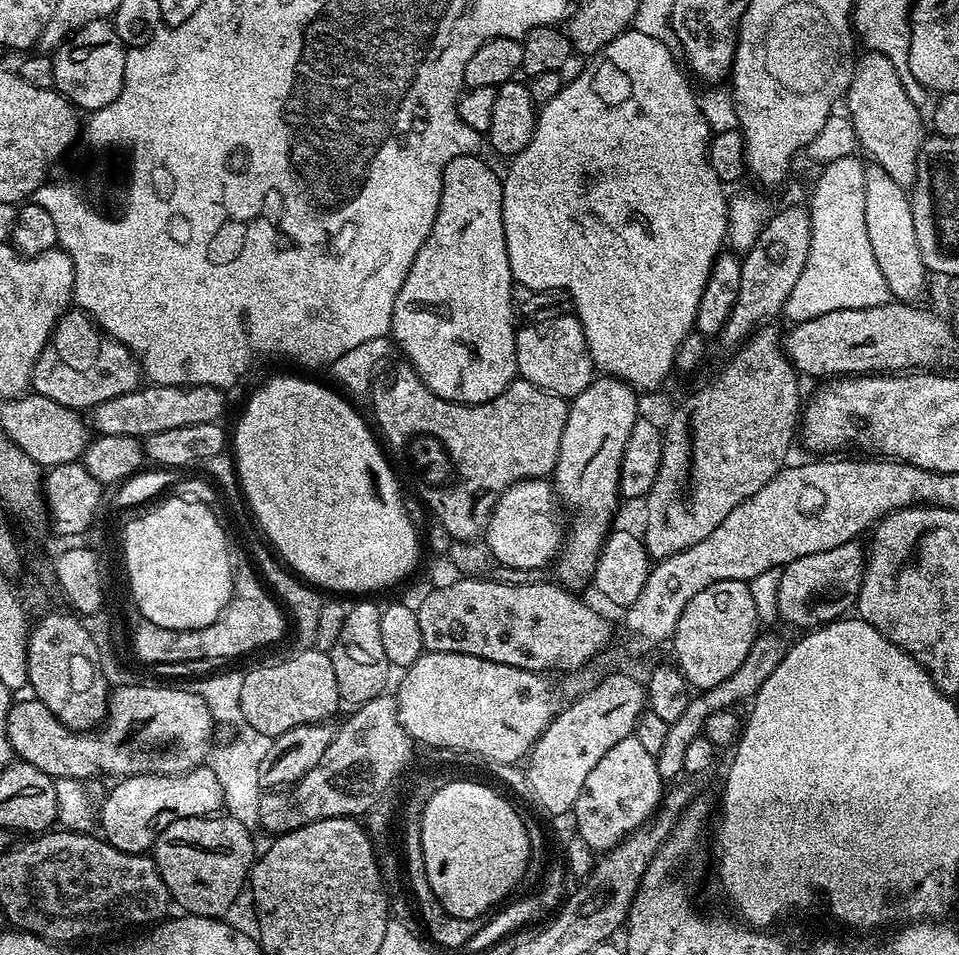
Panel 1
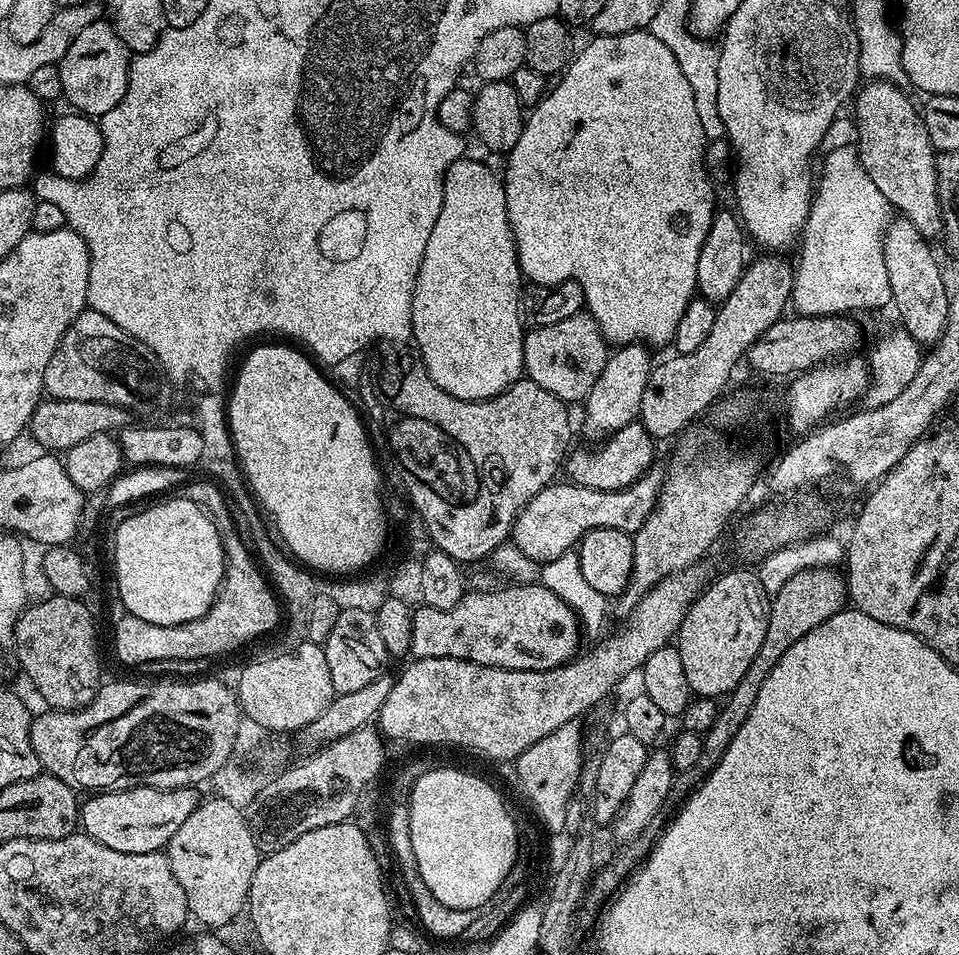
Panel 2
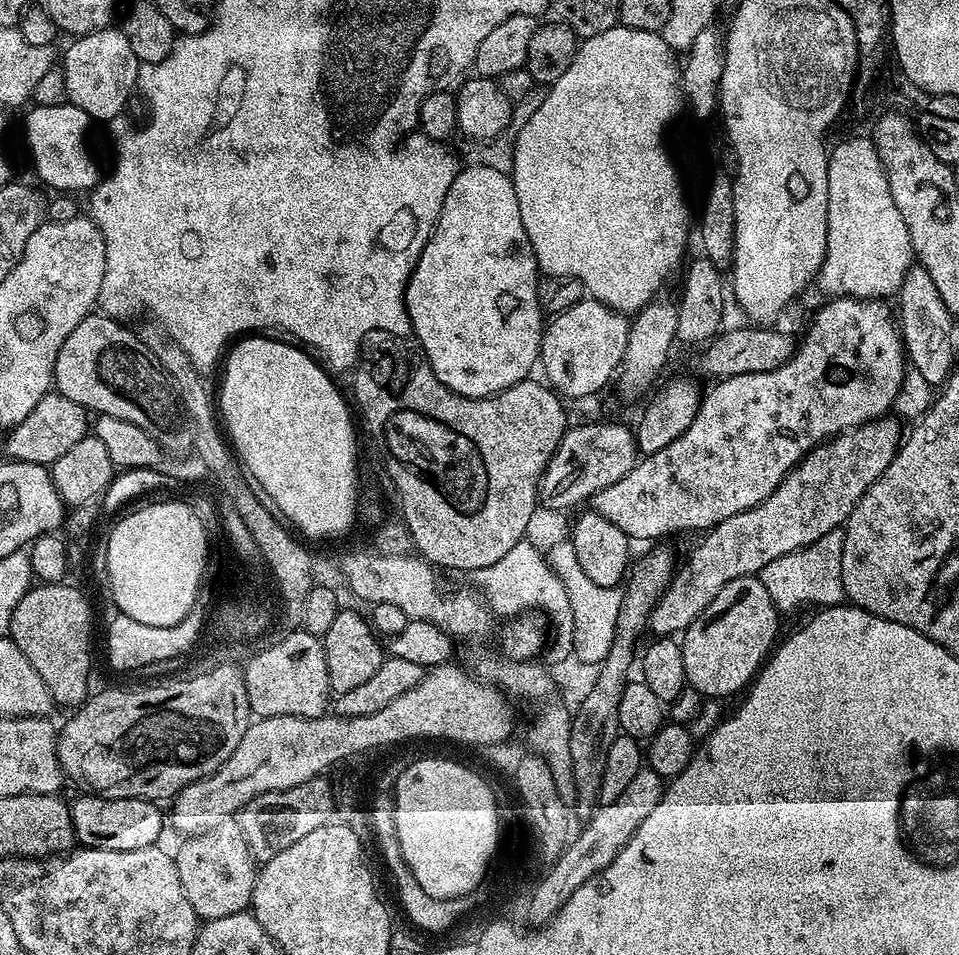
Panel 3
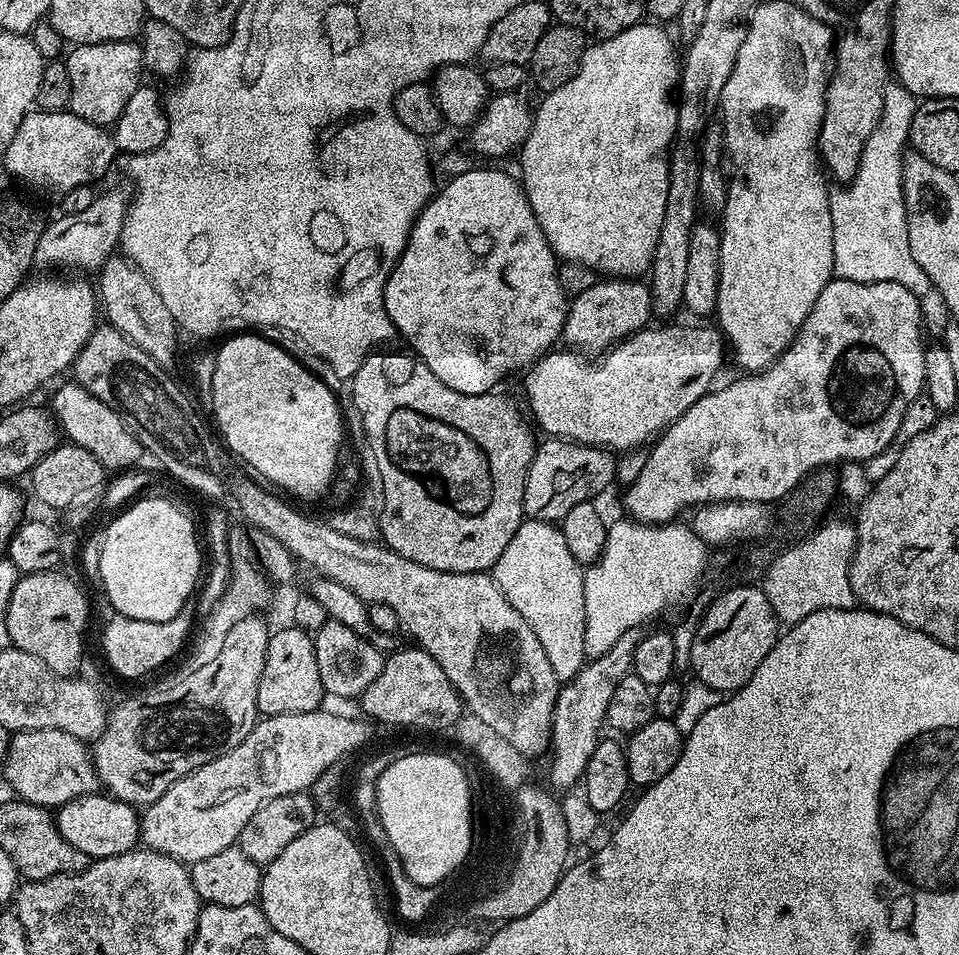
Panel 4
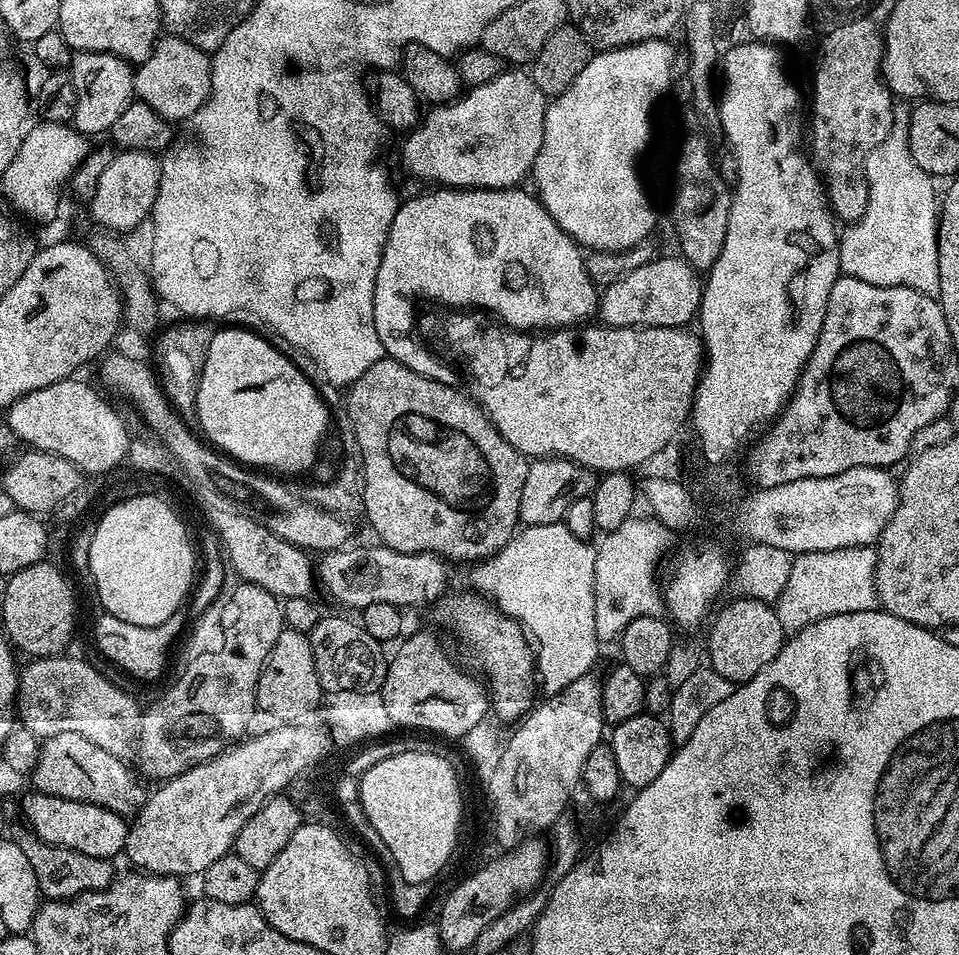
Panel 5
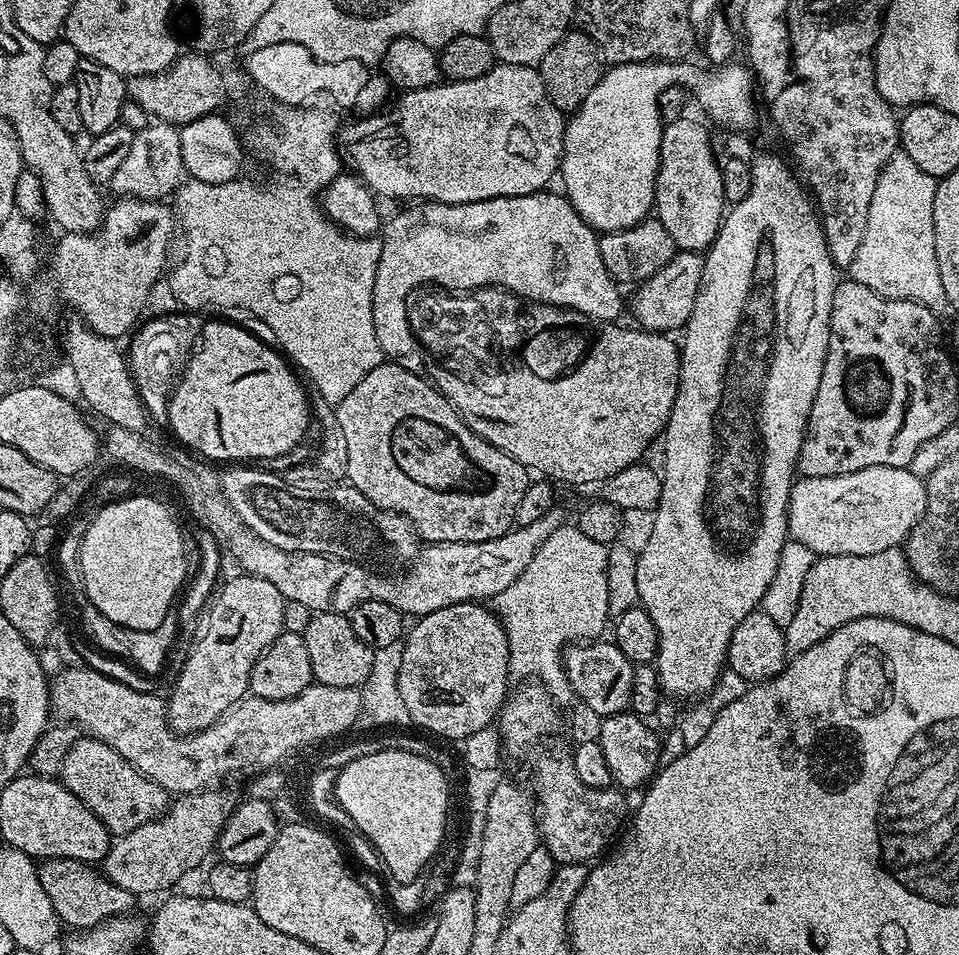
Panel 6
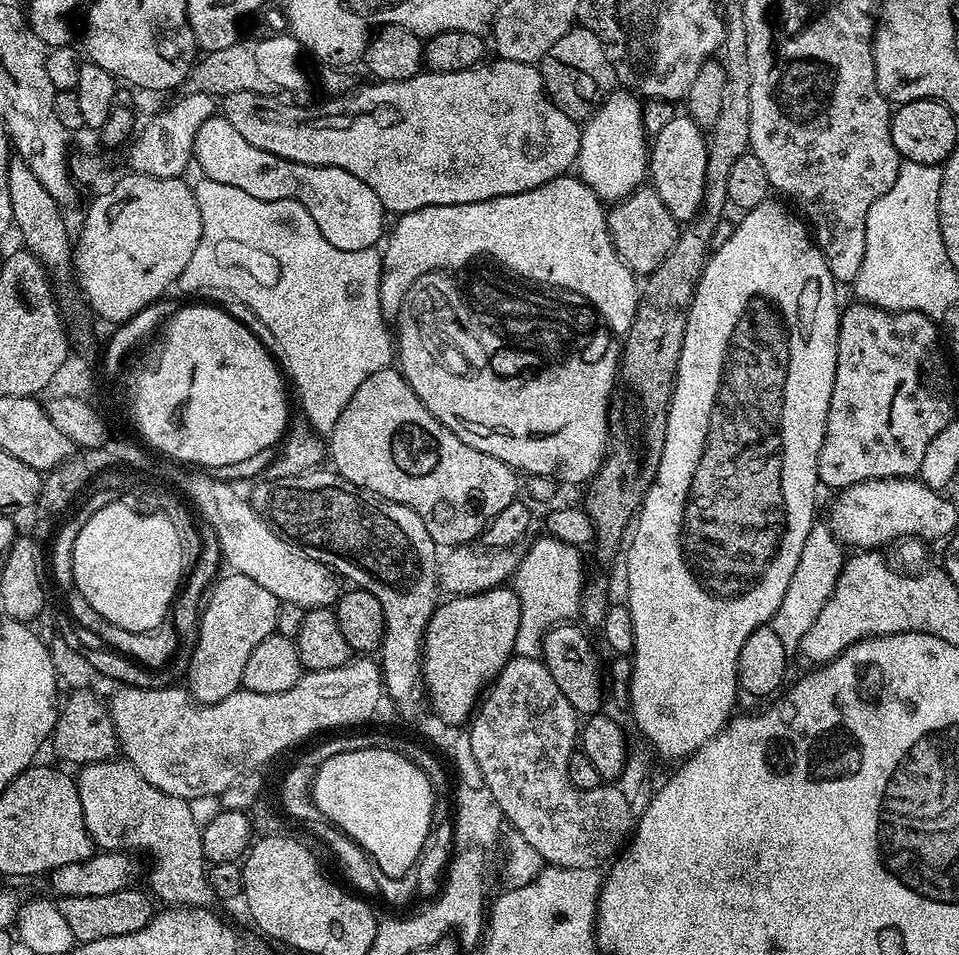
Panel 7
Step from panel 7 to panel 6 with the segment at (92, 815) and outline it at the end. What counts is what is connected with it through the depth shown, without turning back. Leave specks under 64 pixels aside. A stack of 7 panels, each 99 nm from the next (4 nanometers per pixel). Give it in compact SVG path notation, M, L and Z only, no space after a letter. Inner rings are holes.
M77 738L74 746L62 762L59 779L73 794L104 823L113 837L124 836L130 830L138 830L146 822L156 819L170 803L169 793L158 782L146 778L122 754L95 738Z

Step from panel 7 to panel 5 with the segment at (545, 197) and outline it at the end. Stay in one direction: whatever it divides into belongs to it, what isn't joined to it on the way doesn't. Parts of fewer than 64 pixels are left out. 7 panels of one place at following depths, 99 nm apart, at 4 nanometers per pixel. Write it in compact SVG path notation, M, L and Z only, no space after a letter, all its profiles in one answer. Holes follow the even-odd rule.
M437 187L435 190L428 190L425 196L416 196L397 207L394 214L394 222L390 226L390 234L386 238L386 246L382 250L382 262L378 266L378 278L374 286L374 330L378 330L378 338L384 347L385 357L389 360L402 362L410 370L422 374L431 380L437 380L443 384L455 385L457 369L451 363L445 362L441 357L435 355L431 348L425 346L414 335L414 316L412 320L412 303L416 296L420 300L437 300L440 304L448 304L452 310L483 310L496 317L501 324L517 330L555 330L558 328L571 328L585 323L587 316L597 315L598 286L586 274L584 265L585 253L579 244L554 222L554 218L540 203L539 199L531 191L523 192L523 187L515 188L446 188Z

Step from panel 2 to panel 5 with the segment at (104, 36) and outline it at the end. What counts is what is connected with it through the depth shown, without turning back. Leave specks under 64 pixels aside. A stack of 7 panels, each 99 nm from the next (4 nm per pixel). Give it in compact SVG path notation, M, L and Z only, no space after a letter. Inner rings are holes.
M76 52L70 65L74 91L78 94L78 110L74 110L72 124L87 138L112 132L112 127L134 101L135 71L127 60L114 54Z

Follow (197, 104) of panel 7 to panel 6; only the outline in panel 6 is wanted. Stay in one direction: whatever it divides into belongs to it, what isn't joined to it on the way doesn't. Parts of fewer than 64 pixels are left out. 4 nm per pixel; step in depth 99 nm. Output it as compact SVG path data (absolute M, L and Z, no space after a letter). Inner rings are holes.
M149 122L135 133L130 150L110 183L110 188L120 198L137 200L159 200L171 197L182 183L185 175L182 151L179 145L180 129L177 125L163 122Z

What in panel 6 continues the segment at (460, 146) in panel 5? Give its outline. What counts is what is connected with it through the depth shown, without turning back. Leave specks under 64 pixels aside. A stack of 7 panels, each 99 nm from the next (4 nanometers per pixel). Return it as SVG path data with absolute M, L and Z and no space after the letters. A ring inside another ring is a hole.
M493 64L486 74L478 78L465 80L449 80L425 88L409 88L403 94L397 95L383 110L356 118L353 124L339 129L338 144L342 149L342 160L349 164L351 171L363 181L365 187L371 189L377 197L389 196L400 202L435 202L438 204L465 204L466 202L482 202L490 198L503 196L529 196L535 192L543 192L557 175L560 158L564 155L565 113L556 107L556 103L548 97L546 86L542 82L539 71L535 67L527 68L517 64Z

